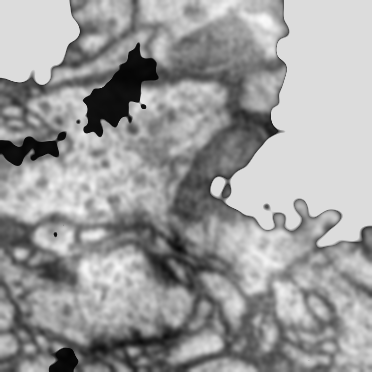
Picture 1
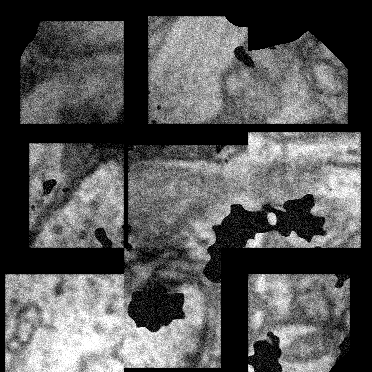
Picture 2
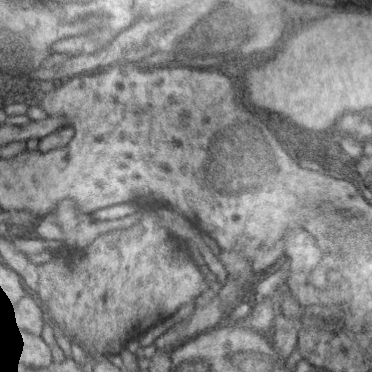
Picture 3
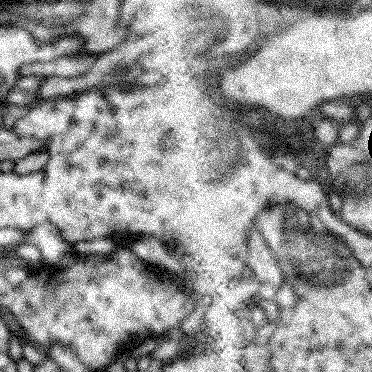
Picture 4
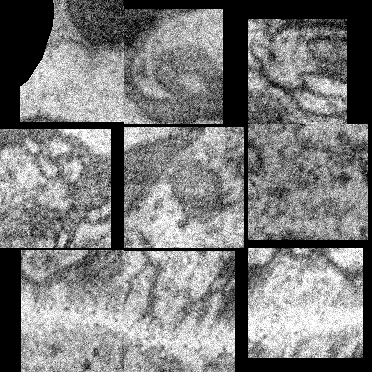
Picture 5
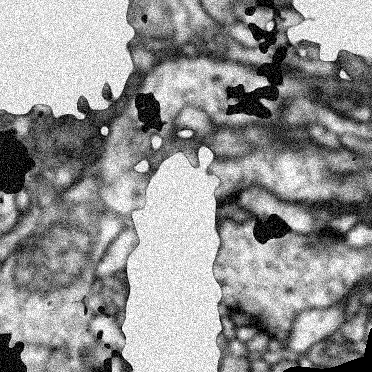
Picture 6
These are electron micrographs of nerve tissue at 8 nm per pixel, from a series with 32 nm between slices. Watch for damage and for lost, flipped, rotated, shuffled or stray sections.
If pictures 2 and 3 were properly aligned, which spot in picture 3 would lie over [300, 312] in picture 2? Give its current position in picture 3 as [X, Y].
[272, 331]

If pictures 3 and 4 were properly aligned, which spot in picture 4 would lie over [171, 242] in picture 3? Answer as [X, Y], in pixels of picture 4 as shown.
[149, 273]

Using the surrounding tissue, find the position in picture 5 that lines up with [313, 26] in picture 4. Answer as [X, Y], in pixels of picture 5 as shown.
[120, 59]

